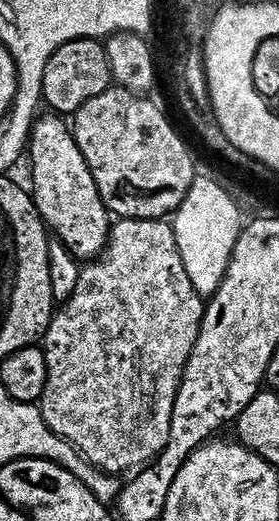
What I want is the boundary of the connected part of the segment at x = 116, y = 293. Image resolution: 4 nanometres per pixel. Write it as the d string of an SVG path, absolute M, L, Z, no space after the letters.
M125 218L116 221L112 225L106 250L94 264L84 265L80 269L76 291L73 292L70 300L62 303L61 309L52 317L47 326L47 332L41 339L41 349L47 365L47 383L41 399L45 424L61 440L69 443L86 462L112 476L122 475L122 470L132 469L131 471L134 471L136 468L146 467L159 457L165 444L169 444L169 432L173 428L173 408L177 404L177 392L181 388L181 380L185 376L189 356L197 344L199 325L203 322L204 299L195 289L193 280L189 280L189 272L185 272L185 264L181 260L181 252L177 248L175 239L175 226L169 223L170 221L154 218L149 220Z

